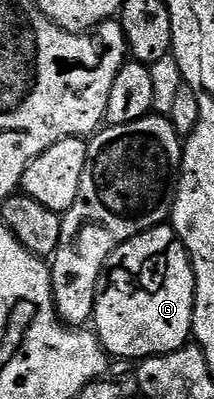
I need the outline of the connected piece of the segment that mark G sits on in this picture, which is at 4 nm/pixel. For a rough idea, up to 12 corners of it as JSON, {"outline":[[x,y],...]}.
{"outline":[[173,226],[121,243],[93,330],[141,361],[191,342],[194,267]]}

